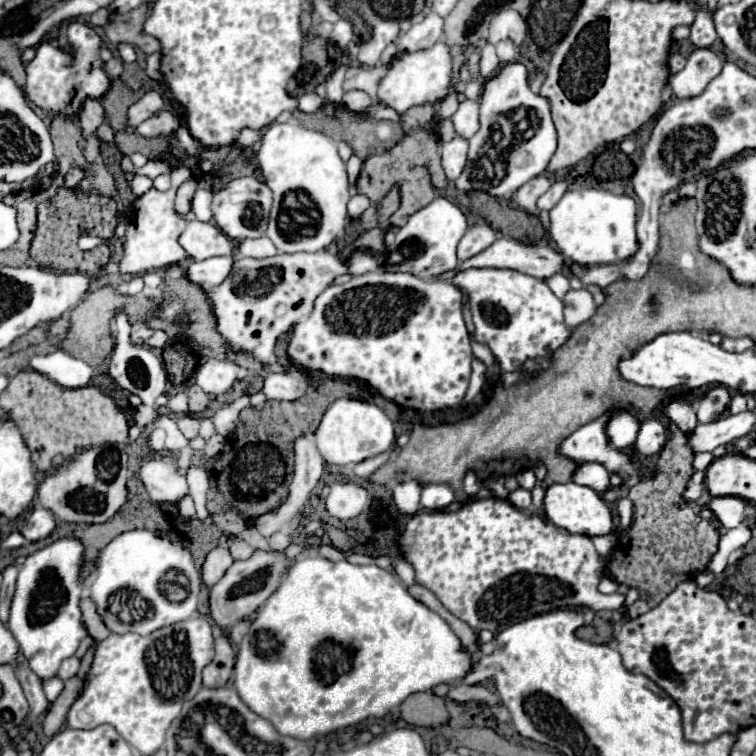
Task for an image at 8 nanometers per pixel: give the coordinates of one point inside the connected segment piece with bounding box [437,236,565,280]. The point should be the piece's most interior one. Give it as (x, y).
(540, 260)

